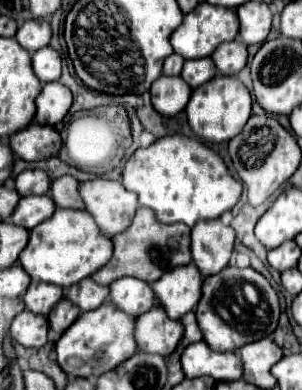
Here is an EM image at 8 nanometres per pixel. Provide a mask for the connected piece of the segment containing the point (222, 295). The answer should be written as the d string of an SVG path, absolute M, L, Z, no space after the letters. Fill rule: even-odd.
M234 265L224 267L220 273L204 279L202 299L196 307L196 319L204 333L204 341L214 351L236 351L246 343L272 337L280 319L280 301L268 279L252 267L240 269ZM252 285L258 291L258 301L248 301L244 287Z

